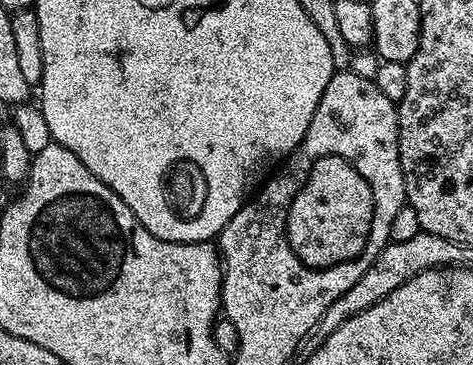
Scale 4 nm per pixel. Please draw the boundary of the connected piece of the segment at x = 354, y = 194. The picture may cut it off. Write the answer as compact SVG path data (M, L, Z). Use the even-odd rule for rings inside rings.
M326 155L309 169L305 185L289 205L287 244L304 267L322 269L356 259L369 241L374 212L371 183L345 157Z

